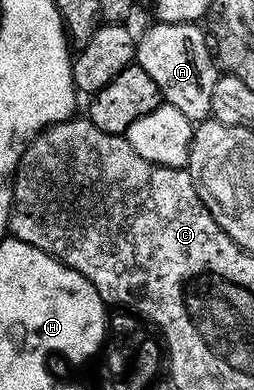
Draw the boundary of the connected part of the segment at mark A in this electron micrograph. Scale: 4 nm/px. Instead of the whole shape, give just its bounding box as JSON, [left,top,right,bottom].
[135,22,218,124]

